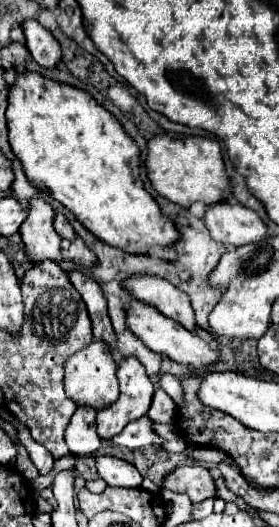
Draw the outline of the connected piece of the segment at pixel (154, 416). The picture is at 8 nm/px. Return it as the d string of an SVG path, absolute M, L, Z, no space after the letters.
M159 388L159 390L155 390L153 404L151 404L147 416L159 424L173 424L175 416L177 416L177 404L165 394L165 390Z

